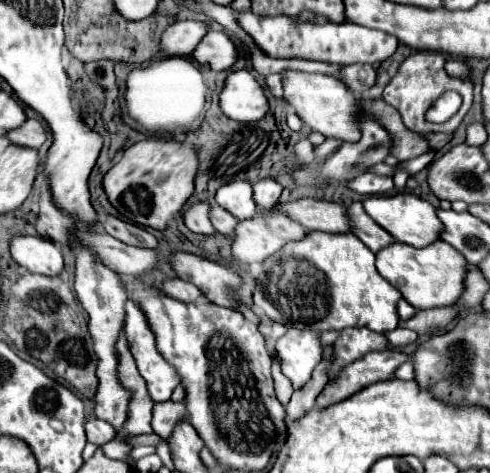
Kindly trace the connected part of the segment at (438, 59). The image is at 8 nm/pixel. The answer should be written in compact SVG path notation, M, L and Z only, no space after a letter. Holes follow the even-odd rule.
M421 51L421 53L415 53L409 59L405 59L405 63L399 67L397 75L389 81L389 85L383 91L383 99L401 113L405 127L411 129L411 131L415 131L415 133L419 133L419 135L441 133L441 131L443 133L453 133L459 127L459 123L463 121L463 117L467 115L467 111L471 109L471 103L473 103L473 85L469 85L469 81L457 81L455 77L449 77L443 65L445 65L445 57L439 51ZM449 89L457 91L463 97L463 105L461 105L459 113L455 113L447 123L441 123L441 125L429 123L425 119L425 111L431 107L431 103L437 97L441 97Z

